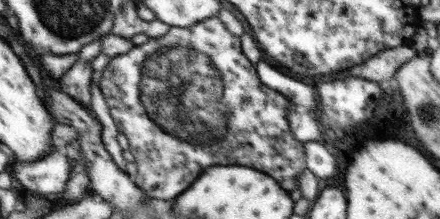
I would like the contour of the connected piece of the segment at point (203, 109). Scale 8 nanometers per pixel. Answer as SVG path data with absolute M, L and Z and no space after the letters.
M218 16L203 20L194 27L180 28L178 26L171 26L164 36L157 39L150 37L148 42L142 45L135 45L130 52L110 59L110 62L102 71L100 90L107 102L111 117L119 128L118 132L124 134L128 139L129 151L134 155L134 162L136 162L137 166L136 183L144 189L145 194L150 199L175 200L178 195L181 195L196 180L196 170L200 174L202 168L206 168L206 166L218 166L218 164L250 164L250 168L258 168L260 172L266 172L268 176L274 176L274 180L278 180L278 184L282 184L282 188L286 188L286 190L293 191L298 186L299 174L308 166L304 143L298 142L294 138L288 124L288 119L286 118L288 108L292 106L292 101L289 98L286 100L282 96L284 93L278 92L277 89L270 90L269 85L262 84L259 74L256 74L256 69L254 68L254 64L242 54L240 40L229 30L226 30L226 27Z

